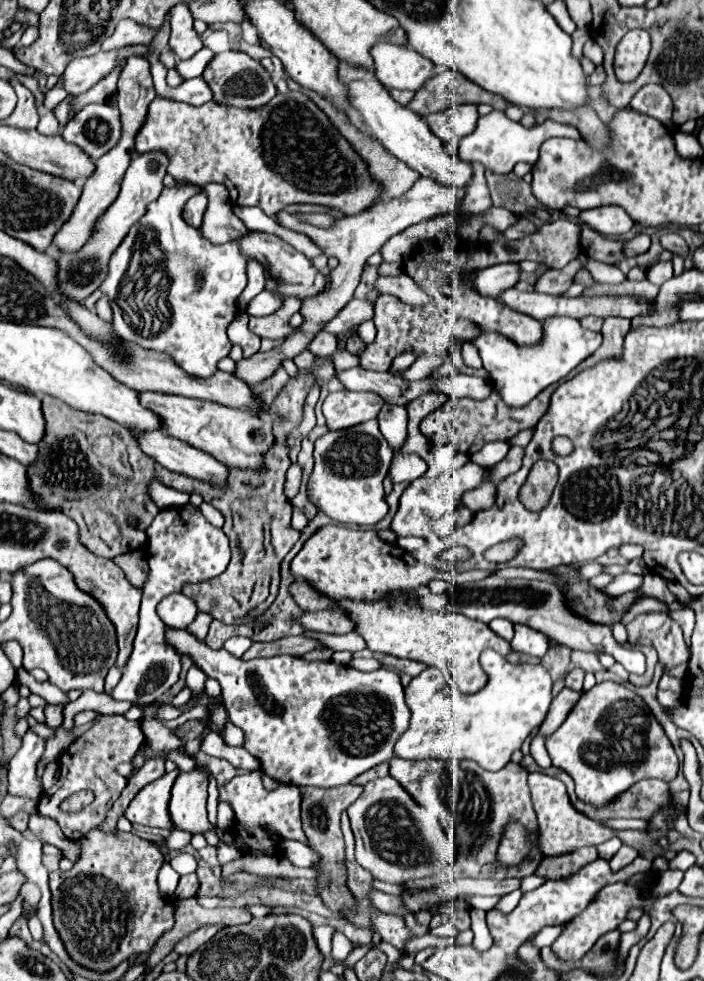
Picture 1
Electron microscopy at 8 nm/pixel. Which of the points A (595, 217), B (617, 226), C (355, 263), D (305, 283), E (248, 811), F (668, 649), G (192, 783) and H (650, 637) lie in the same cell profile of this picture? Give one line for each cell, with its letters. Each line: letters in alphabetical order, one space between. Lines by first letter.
A B
C
D
E
F H
G

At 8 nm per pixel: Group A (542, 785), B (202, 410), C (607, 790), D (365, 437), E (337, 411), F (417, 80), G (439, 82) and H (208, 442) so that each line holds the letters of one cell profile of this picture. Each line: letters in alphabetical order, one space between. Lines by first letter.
A
B H
C
D
E
F
G

